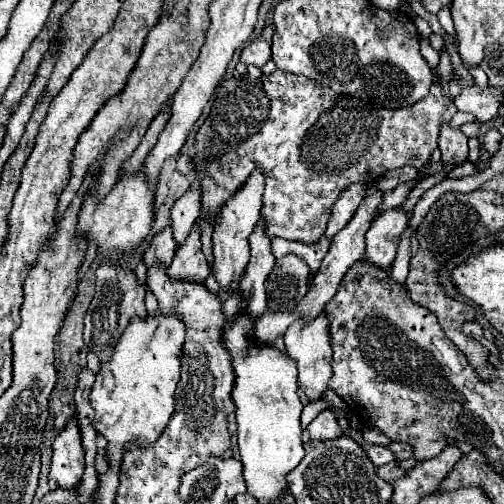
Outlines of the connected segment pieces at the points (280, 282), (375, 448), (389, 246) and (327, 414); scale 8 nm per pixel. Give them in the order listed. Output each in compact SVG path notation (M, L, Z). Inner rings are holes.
M289 253L277 259L273 271L265 281L269 309L271 311L293 309L307 293L307 277L309 267L301 257Z
M369 445L367 447L367 453L369 453L369 459L373 461L375 467L381 467L389 461L395 461L397 457L389 451L389 447L379 447L379 445Z
M401 207L383 211L367 231L367 251L365 259L385 271L389 271L395 253L397 253L397 241L401 233L405 231L409 219L407 213Z
M321 411L307 427L311 439L333 439L333 437L339 437L343 435L343 429L339 427L335 415L331 411Z

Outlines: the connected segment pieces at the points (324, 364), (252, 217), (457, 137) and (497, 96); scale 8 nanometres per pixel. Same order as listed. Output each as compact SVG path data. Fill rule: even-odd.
M325 311L319 313L313 321L295 321L289 325L285 331L285 347L287 353L295 359L297 371L299 371L299 385L305 387L305 395L315 401L321 397L321 393L327 389L327 383L333 375L331 369L331 357L333 357L333 347L331 347L331 333L329 333L329 321L325 317Z
M253 171L249 181L245 181L245 185L237 189L233 199L225 201L225 205L219 211L211 241L213 241L213 275L221 287L227 287L233 279L237 279L249 263L249 235L257 219L261 217L261 197L263 197L263 175L261 171Z
M445 123L441 127L439 149L441 149L443 163L463 165L467 161L467 137L459 129L449 127L449 123Z
M471 85L465 87L461 95L455 99L455 107L459 111L473 113L479 123L487 123L497 115L501 101L503 101L501 89L491 89L491 87L479 89L477 85Z

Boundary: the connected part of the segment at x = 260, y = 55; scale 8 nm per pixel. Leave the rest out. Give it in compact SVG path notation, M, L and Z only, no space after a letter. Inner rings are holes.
M265 25L261 35L247 43L241 51L241 61L247 65L257 65L263 67L271 59L271 37L273 37L273 25Z

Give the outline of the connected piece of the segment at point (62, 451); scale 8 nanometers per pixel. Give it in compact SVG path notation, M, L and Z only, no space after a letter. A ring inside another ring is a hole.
M77 415L69 419L65 429L53 441L53 461L51 473L59 487L71 489L81 483L81 475L85 471L85 449L81 445L81 433L77 425Z

